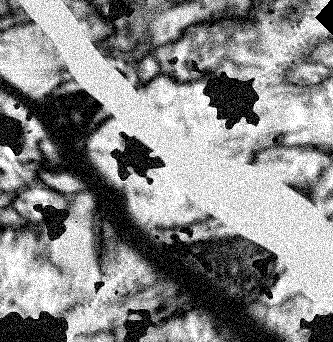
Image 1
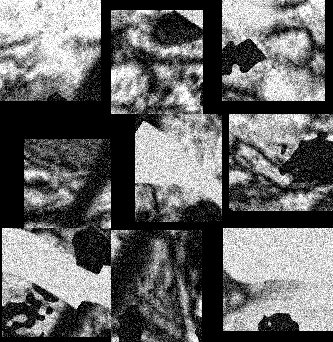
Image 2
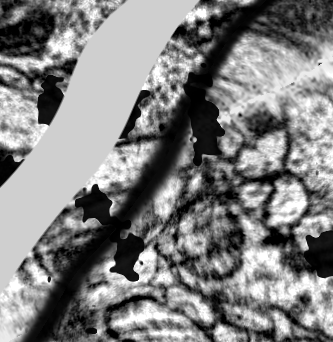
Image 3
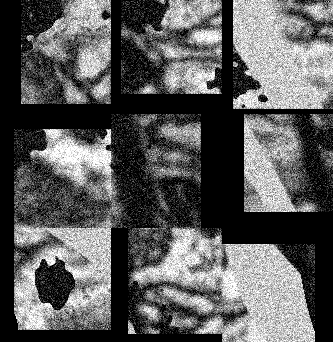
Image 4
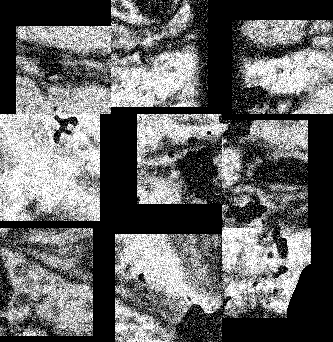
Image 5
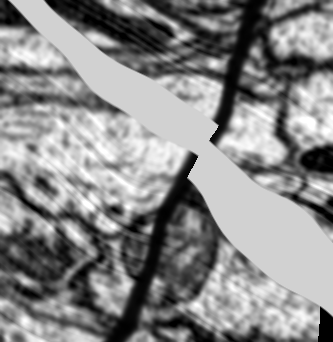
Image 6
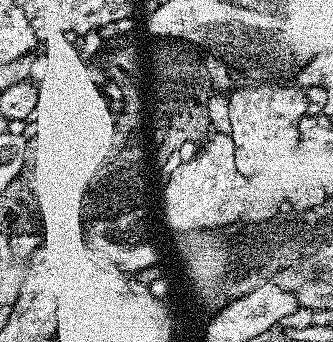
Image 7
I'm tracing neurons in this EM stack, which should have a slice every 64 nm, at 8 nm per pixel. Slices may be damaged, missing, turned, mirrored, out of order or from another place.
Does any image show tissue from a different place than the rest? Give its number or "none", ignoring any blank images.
7

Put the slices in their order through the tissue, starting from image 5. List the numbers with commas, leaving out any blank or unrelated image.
5, 6, 2, 1, 4, 3

